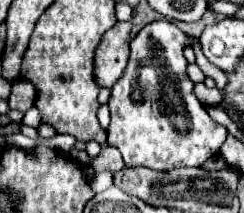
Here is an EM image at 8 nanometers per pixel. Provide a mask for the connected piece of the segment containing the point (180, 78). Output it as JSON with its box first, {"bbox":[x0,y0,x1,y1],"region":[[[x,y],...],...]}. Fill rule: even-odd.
{"bbox":[107,20,227,172],"region":[[[155,20],[143,26],[131,40],[127,68],[111,88],[111,124],[107,128],[107,144],[123,154],[125,166],[147,166],[165,172],[179,166],[201,166],[207,158],[219,154],[227,128],[211,120],[193,94],[183,56],[183,46],[187,44],[191,44],[189,36],[169,20]]]}

